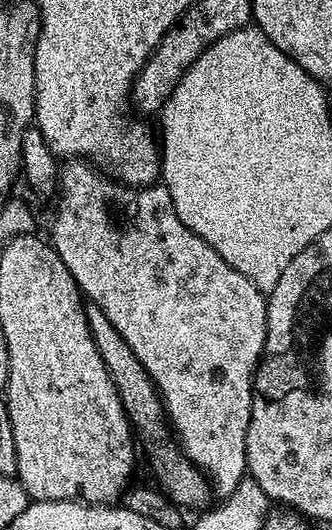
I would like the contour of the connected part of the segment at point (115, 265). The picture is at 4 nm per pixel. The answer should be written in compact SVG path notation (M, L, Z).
M71 159L62 166L58 174L57 194L59 193L59 206L55 209L55 218L51 221L51 234L49 240L51 245L61 255L61 263L69 267L69 275L79 284L79 291L87 301L97 303L101 311L105 311L105 316L109 323L129 343L133 355L141 361L141 367L153 379L155 388L159 390L159 397L163 401L163 407L167 414L167 420L177 438L177 444L184 457L199 466L207 475L211 483L212 490L220 498L227 498L237 491L237 483L247 473L247 456L245 455L245 435L249 431L249 419L251 418L251 395L253 392L253 382L255 371L259 367L259 359L263 356L263 344L267 338L267 297L252 283L241 271L229 267L205 239L201 239L177 215L173 207L173 199L169 191L161 183L154 185L144 185L136 187L124 185L121 181L116 181L114 177L108 175L104 170L88 163L83 159Z

